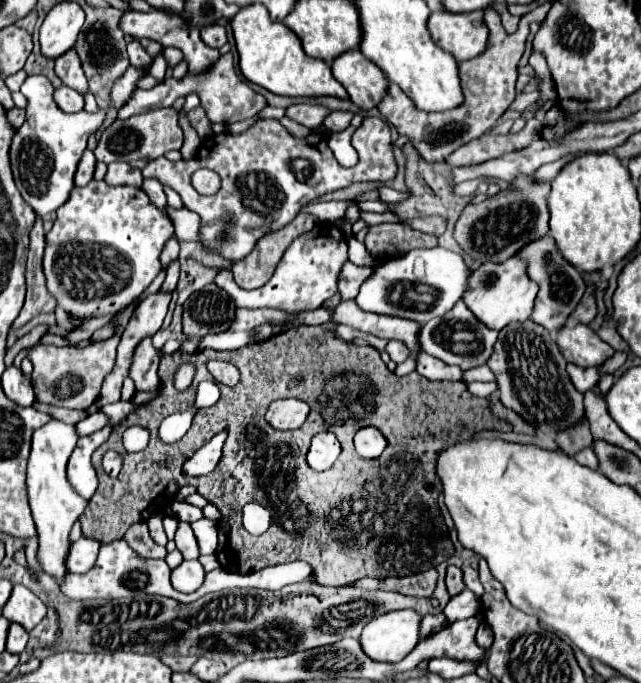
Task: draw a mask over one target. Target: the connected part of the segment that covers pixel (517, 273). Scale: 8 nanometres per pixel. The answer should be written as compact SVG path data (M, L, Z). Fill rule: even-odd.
M512 256L500 264L486 262L478 270L472 272L470 276L470 292L464 296L466 306L482 320L488 328L504 328L506 324L512 322L526 322L530 320L534 300L538 294L538 284L528 278L528 262L522 260L520 256Z

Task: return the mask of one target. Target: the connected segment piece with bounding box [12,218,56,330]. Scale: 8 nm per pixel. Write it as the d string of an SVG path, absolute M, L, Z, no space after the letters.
M38 218L30 232L30 252L26 264L26 286L28 286L26 302L18 318L12 322L14 330L22 328L34 316L54 310L56 306L54 296L46 288L46 278L42 272L42 254L44 254L44 230L42 230L42 218Z

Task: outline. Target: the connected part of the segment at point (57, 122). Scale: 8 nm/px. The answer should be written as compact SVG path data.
M28 76L20 88L28 100L25 108L26 122L18 128L12 148L10 148L10 162L16 186L32 206L38 216L46 216L48 212L56 212L68 198L74 188L74 172L86 150L86 140L92 132L100 128L104 122L104 112L98 110L96 114L78 112L78 114L62 114L54 104L54 87L46 76Z

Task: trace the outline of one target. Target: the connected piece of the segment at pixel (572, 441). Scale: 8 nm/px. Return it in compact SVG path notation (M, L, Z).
M580 422L576 428L570 428L570 432L558 432L558 452L566 456L574 456L580 450L592 446L594 438L590 434L588 422Z

